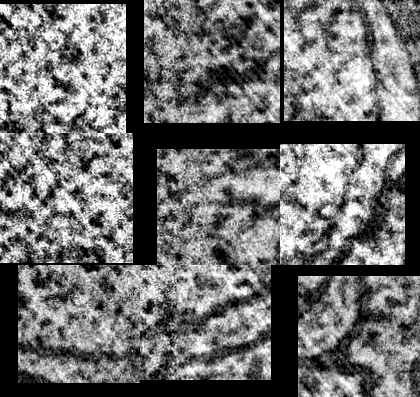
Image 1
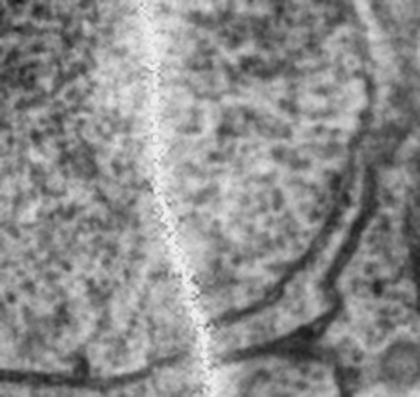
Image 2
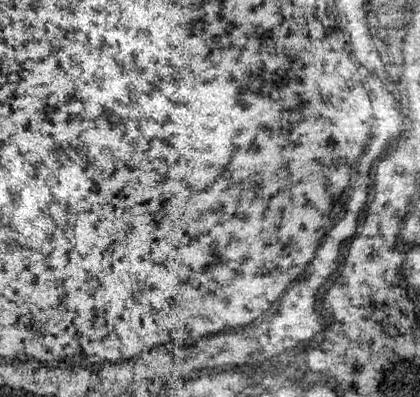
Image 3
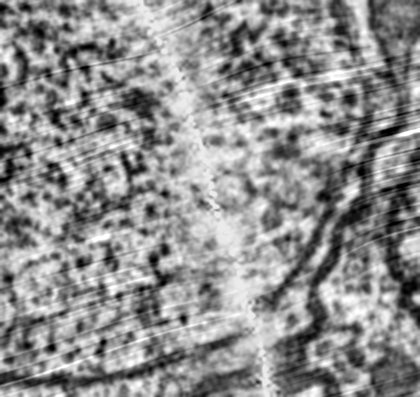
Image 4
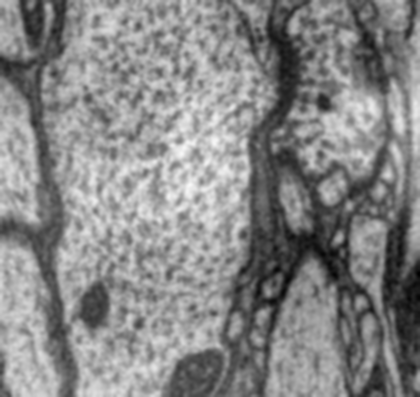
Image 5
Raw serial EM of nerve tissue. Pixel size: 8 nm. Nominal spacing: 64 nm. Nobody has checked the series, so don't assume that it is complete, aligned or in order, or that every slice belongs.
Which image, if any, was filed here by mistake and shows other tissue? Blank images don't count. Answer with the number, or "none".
5

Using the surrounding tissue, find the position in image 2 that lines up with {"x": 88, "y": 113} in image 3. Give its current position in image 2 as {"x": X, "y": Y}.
{"x": 93, "y": 120}

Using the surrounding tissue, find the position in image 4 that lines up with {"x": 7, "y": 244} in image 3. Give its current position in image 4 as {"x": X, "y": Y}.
{"x": 8, "y": 243}

